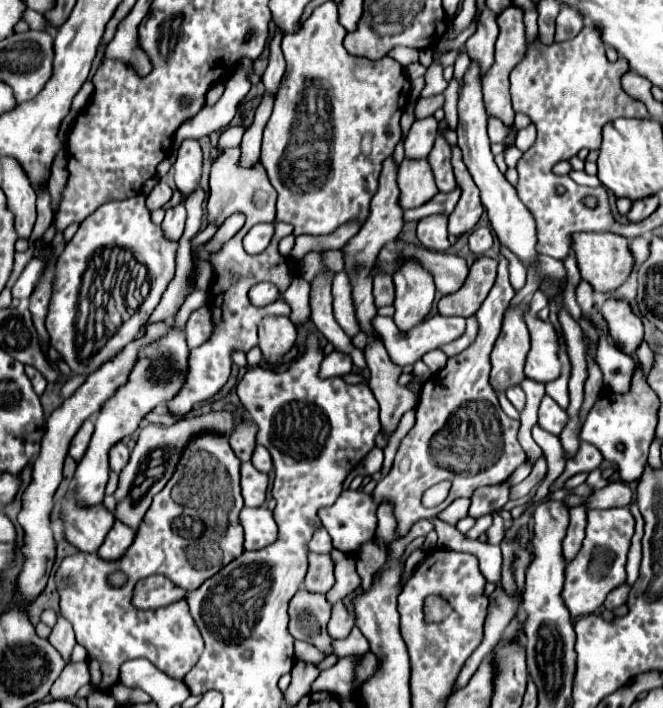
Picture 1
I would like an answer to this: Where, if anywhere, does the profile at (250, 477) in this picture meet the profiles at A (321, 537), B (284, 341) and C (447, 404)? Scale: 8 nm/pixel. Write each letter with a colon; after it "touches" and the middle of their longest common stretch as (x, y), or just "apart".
A: apart
B: apart
C: apart

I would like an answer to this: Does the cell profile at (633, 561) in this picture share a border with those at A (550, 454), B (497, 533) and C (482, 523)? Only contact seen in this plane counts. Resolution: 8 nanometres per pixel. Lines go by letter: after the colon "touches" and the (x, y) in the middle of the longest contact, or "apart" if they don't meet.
A: apart
B: apart
C: apart

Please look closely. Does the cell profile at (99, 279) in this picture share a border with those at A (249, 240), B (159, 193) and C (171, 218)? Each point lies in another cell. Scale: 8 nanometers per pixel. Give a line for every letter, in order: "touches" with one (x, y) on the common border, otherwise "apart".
A: apart
B: touches (146, 204)
C: touches (165, 237)

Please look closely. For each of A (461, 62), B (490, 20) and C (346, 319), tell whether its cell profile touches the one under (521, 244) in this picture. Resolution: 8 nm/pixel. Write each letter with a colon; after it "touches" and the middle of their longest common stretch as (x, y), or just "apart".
A: touches (464, 73)
B: touches (479, 64)
C: apart

